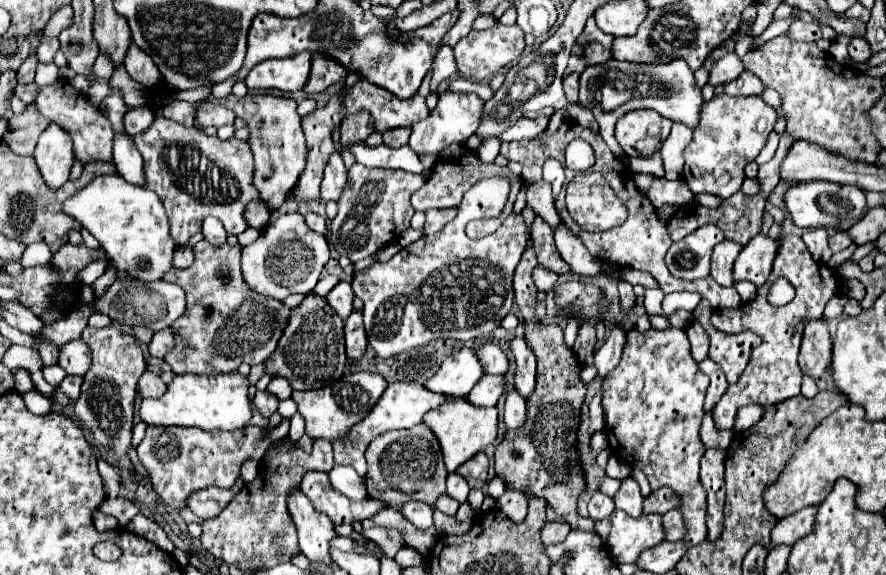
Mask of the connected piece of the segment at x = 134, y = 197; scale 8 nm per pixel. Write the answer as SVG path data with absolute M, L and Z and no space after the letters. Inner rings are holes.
M99 175L63 203L63 213L79 221L101 243L109 261L133 279L157 281L171 269L175 241L169 235L161 199L151 189L131 187L119 175Z

